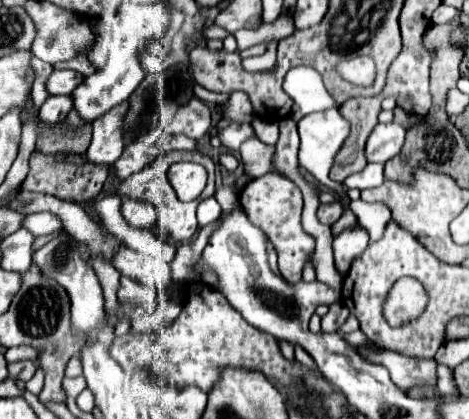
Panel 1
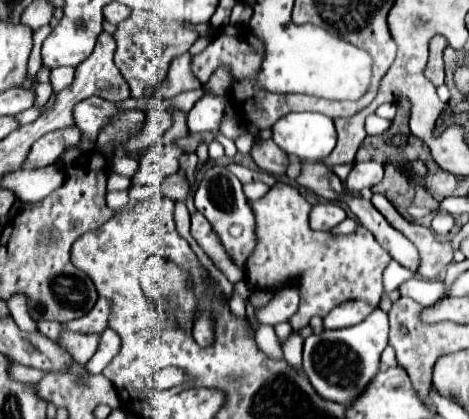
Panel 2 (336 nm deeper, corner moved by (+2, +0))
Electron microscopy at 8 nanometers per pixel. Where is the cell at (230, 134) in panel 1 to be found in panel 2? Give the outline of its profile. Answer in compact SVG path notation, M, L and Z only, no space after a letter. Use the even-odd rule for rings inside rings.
M204 95L192 107L192 111L188 113L188 129L190 129L190 133L202 133L202 131L212 133L214 137L218 137L216 141L224 145L226 155L234 157L236 155L234 141L222 139L222 131L220 131L222 117L224 117L224 105L226 105L224 97L220 97L220 95Z

